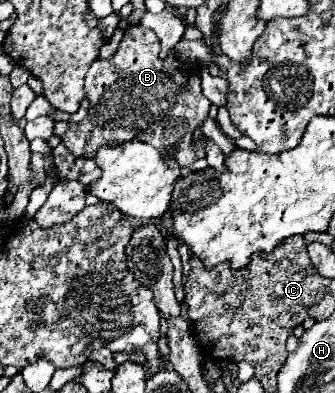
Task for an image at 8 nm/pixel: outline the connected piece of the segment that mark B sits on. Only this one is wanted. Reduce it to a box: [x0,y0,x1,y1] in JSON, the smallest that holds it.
[63,25,211,169]

